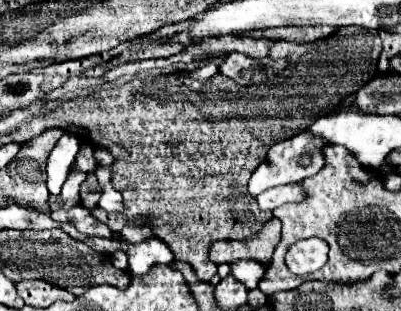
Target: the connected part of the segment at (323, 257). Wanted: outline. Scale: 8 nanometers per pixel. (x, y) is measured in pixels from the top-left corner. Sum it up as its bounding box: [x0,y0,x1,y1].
[287,239,329,275]

